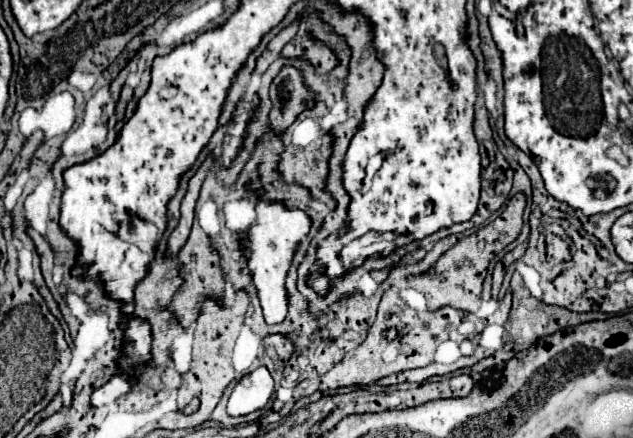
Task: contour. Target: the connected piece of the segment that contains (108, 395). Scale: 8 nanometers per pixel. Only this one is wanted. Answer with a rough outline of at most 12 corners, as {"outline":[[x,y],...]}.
{"outline":[[114,376],[92,394],[92,406],[110,404],[126,394],[128,378]]}

